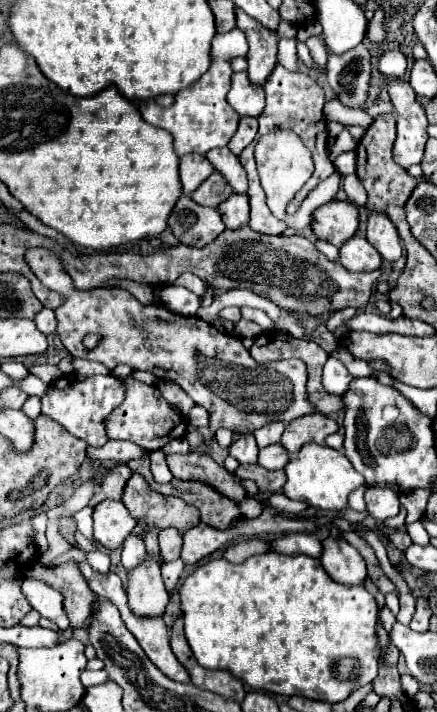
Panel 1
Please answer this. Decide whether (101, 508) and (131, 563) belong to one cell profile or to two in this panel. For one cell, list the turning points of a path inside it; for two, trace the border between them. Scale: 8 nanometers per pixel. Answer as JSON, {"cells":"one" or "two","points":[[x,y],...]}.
{"cells":"two","points":[[119,551],[121,548],[123,548],[124,541],[126,541],[126,539],[129,536],[131,536],[131,534],[133,534],[137,522]]}

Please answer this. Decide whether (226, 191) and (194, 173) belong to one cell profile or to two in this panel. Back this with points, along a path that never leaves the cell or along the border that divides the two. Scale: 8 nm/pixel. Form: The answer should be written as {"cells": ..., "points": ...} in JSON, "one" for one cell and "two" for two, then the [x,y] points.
{"cells":"two","points":[[190,196],[198,189],[199,184],[214,173],[215,170]]}

